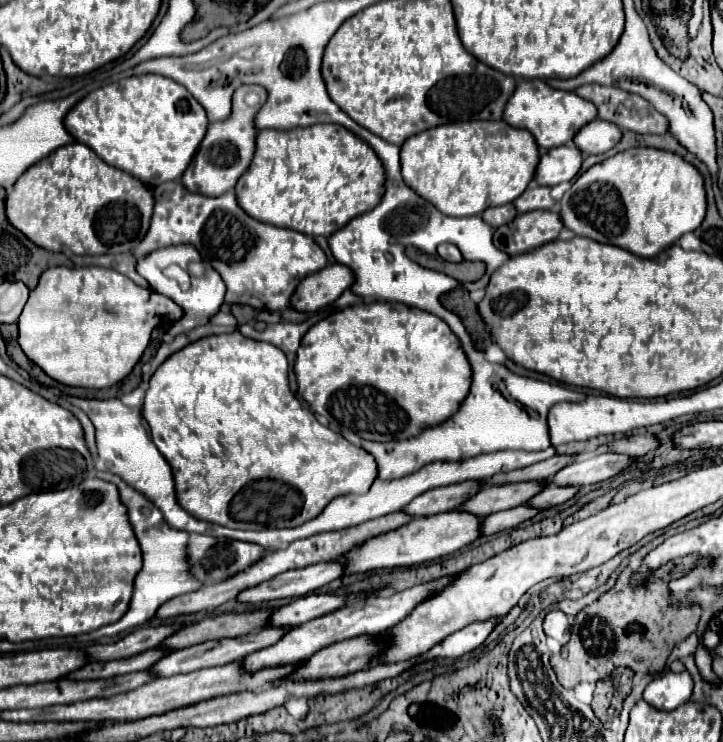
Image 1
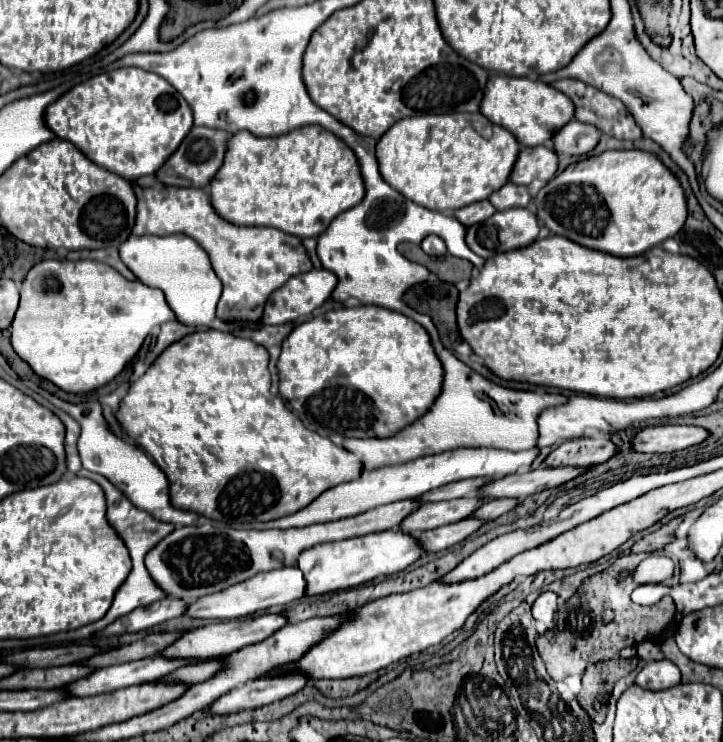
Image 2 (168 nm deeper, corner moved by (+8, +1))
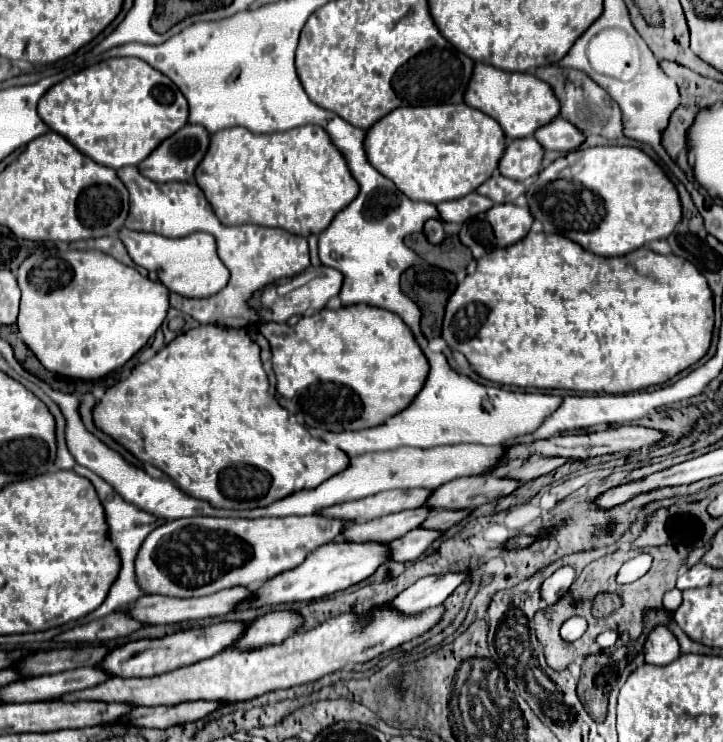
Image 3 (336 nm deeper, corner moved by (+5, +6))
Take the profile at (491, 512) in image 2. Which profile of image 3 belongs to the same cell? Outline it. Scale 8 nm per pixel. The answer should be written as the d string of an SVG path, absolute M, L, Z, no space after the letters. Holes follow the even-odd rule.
M439 510L431 512L425 528L439 528L439 530L449 530L451 526L459 524L471 514L471 510Z

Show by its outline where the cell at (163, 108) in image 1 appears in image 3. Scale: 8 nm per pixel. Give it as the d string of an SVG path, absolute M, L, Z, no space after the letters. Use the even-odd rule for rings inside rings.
M111 58L55 84L37 108L41 120L91 160L111 166L139 166L163 140L187 124L189 106L179 88L139 58Z

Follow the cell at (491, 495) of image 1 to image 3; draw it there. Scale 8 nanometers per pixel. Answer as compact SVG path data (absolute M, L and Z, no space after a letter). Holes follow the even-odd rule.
M413 508L413 510L403 510L391 516L383 516L383 518L375 518L369 522L361 522L361 524L353 524L351 528L347 528L347 532L343 534L347 540L383 540L383 542L393 542L399 536L407 534L411 528L419 528L429 512L433 508Z

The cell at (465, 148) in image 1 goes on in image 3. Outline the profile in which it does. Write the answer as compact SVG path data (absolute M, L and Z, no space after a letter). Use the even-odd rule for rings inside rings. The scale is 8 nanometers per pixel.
M443 104L443 106L427 106L427 108L397 108L395 112L391 112L391 116L385 116L383 120L379 120L379 124L375 124L373 130L367 132L367 140L365 140L365 152L367 152L367 158L369 162L387 178L391 178L395 182L395 186L405 194L409 196L411 200L421 200L421 202L429 202L429 204L441 204L441 202L447 202L447 200L457 200L457 198L463 198L471 192L475 192L483 182L487 182L493 172L497 170L499 166L499 160L501 156L505 154L505 132L501 130L501 126L487 114L467 106L467 104Z

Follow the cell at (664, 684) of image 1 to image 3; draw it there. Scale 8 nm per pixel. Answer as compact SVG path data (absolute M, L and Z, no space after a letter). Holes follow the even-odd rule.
M667 626L655 628L645 642L645 662L653 666L669 666L679 658L679 642Z

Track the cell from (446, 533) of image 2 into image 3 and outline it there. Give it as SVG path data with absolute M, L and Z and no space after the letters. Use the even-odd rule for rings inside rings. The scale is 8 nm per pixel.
M415 528L401 536L399 540L391 542L391 552L395 562L413 562L417 560L437 538L441 538L443 530L429 530L429 528Z

